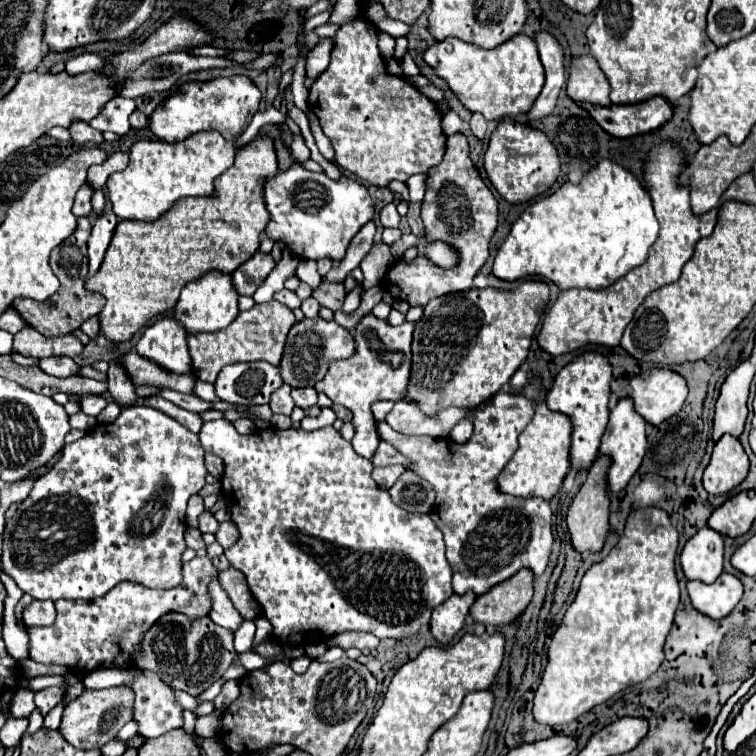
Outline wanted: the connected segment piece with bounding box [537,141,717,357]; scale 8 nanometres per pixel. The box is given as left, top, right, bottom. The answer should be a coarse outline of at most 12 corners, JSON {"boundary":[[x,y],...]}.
{"boundary":[[681,149],[647,161],[659,237],[607,291],[559,293],[537,343],[551,357],[617,347],[645,297],[679,281],[717,209],[693,215]]}

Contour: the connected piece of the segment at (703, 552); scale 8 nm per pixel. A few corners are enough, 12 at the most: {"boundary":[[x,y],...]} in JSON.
{"boundary":[[703,527],[683,547],[687,579],[723,573],[723,537]]}

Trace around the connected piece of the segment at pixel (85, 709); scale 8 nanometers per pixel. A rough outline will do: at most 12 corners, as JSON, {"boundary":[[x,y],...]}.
{"boundary":[[87,689],[65,707],[59,733],[99,749],[131,719],[133,691]]}

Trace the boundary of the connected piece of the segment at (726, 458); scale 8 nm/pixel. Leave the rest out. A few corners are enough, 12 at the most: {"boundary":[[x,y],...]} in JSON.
{"boundary":[[723,435],[703,473],[711,495],[725,495],[749,471],[733,435]]}

